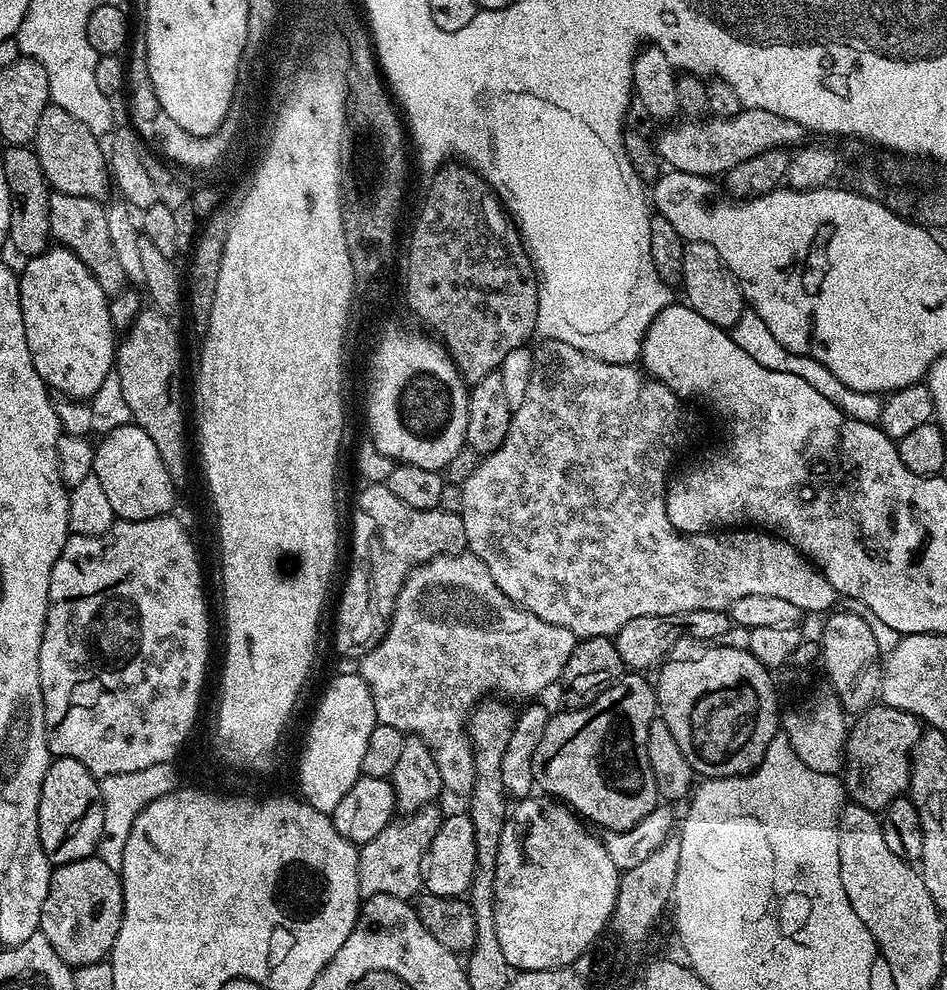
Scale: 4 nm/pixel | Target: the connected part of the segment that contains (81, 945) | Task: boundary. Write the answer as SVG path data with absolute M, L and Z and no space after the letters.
M93 854L85 860L75 860L69 864L57 864L52 868L50 886L46 894L46 902L42 902L40 915L40 932L50 938L50 946L54 946L54 954L62 958L69 968L75 970L82 966L99 964L107 961L112 955L112 947L118 938L118 930L122 926L124 913L124 887L120 884L120 874L110 870L106 862Z

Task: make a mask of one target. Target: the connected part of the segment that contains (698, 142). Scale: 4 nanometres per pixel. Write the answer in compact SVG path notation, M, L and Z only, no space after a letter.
M744 108L737 116L726 116L723 118L684 118L681 119L681 124L673 123L671 126L673 128L668 128L664 133L661 134L660 137L655 137L654 143L656 146L656 153L659 154L661 161L671 171L673 172L685 172L686 174L698 174L699 176L707 176L709 178L719 177L719 172L721 174L726 174L730 169L736 168L742 162L746 162L746 158L754 158L758 154L762 154L766 150L774 150L775 148L787 149L789 147L788 144L792 144L791 146L800 146L805 143L804 136L806 136L806 130L802 127L798 122L790 122L790 118L786 118L785 116L779 116L778 114L770 114L770 110L758 110L757 108Z

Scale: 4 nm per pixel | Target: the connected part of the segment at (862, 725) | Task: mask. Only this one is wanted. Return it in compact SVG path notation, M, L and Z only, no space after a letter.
M881 702L873 703L872 707L859 713L849 727L848 741L844 743L842 783L846 789L847 799L853 804L861 804L871 812L879 813L890 802L905 795L912 773L912 747L920 741L921 731L922 721L919 717Z

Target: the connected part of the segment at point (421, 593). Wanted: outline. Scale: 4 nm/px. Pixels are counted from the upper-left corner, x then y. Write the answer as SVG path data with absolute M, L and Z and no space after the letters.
M457 554L455 556L435 556L433 560L428 560L425 564L420 564L413 568L408 577L405 578L404 585L396 598L396 605L392 612L392 619L388 621L388 628L385 634L375 646L369 647L360 661L359 676L366 681L372 697L374 698L374 710L376 711L377 724L394 726L394 730L402 730L406 734L418 736L426 742L426 746L434 754L434 762L438 764L438 774L445 793L453 792L461 798L467 797L474 786L474 758L472 757L472 744L468 740L466 725L472 709L485 699L489 694L499 694L504 698L511 698L513 701L531 701L539 692L547 690L551 684L555 685L559 681L562 670L566 666L566 658L575 650L578 638L570 630L562 626L554 626L550 622L542 622L534 614L525 612L519 604L513 604L506 594L494 582L490 570L476 556L471 554Z

